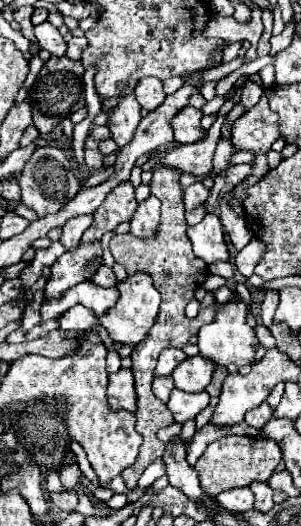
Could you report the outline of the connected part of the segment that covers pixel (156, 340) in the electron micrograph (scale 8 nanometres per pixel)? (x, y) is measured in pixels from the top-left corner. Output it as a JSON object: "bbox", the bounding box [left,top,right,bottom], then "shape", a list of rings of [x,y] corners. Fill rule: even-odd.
{"bbox":[109,167,207,489],"shape":[[[157,167],[153,173],[153,181],[151,181],[151,193],[161,201],[159,233],[153,239],[139,239],[139,237],[131,237],[131,235],[113,235],[113,239],[109,243],[109,249],[115,257],[115,261],[125,267],[127,275],[139,273],[139,271],[149,273],[155,289],[163,297],[163,303],[159,307],[159,315],[155,319],[155,325],[151,327],[151,333],[131,353],[131,359],[133,359],[131,371],[135,375],[135,389],[137,389],[137,413],[135,413],[137,431],[141,435],[145,435],[145,441],[139,449],[137,461],[131,467],[123,469],[123,473],[121,473],[121,477],[129,489],[133,489],[137,485],[137,479],[147,469],[147,465],[151,465],[153,459],[159,459],[165,451],[165,443],[157,439],[157,431],[171,425],[173,417],[171,417],[171,411],[167,411],[167,405],[163,401],[159,401],[151,391],[151,381],[155,377],[153,371],[157,365],[157,357],[165,347],[183,347],[195,335],[195,331],[199,327],[199,319],[187,319],[185,305],[193,299],[195,289],[201,287],[203,281],[207,279],[207,265],[199,257],[193,255],[191,241],[187,237],[179,173],[171,167]]]}

